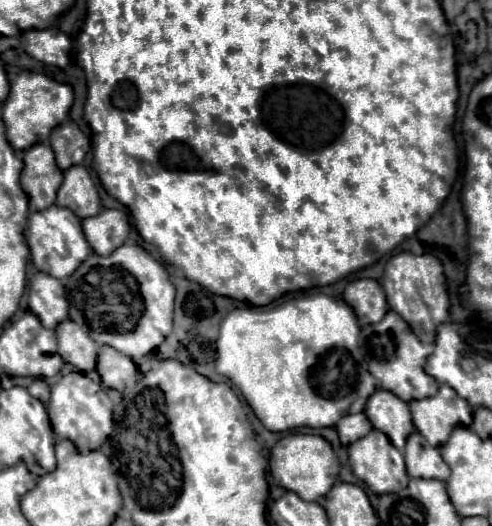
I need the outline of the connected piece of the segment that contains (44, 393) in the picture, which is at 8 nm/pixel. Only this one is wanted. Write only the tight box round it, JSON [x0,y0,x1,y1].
[28,379,50,403]

